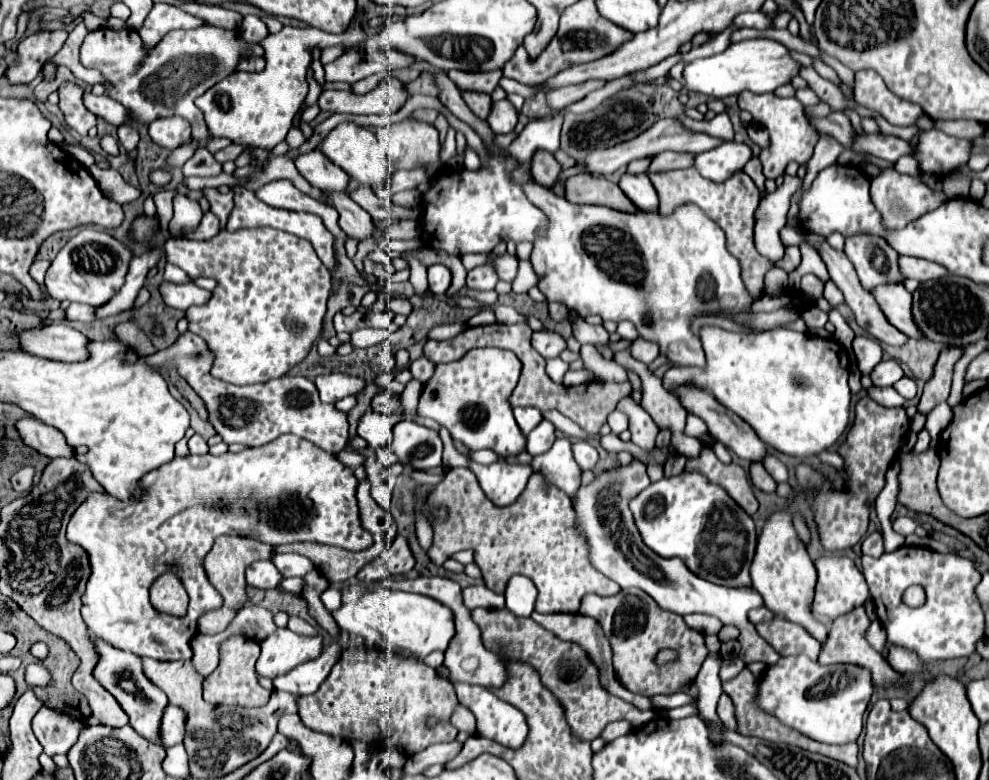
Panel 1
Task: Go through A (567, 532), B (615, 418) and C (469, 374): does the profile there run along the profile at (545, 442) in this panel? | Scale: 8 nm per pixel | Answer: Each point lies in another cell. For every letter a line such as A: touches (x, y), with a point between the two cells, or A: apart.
A: apart
B: apart
C: touches (525, 442)

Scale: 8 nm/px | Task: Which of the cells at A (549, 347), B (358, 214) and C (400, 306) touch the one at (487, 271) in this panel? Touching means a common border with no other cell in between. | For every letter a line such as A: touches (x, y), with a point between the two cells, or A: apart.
A: apart
B: apart
C: apart

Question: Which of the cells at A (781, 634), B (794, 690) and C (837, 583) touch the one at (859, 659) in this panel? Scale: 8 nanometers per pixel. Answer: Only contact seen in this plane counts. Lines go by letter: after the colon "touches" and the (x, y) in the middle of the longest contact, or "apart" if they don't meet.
A: touches (820, 652)
B: touches (852, 664)
C: touches (846, 612)

